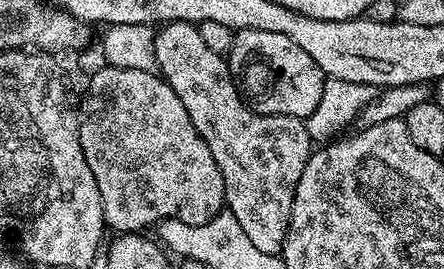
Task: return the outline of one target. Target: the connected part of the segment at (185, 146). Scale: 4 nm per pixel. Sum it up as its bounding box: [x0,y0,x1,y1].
[78,66,227,233]

